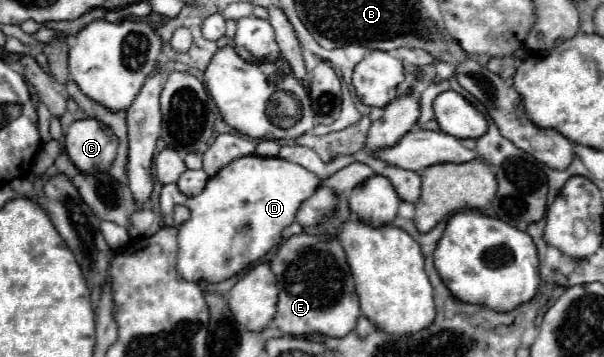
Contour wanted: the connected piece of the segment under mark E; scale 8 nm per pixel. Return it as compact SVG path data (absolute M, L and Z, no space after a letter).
M306 233L294 235L280 245L270 267L276 275L276 283L280 289L278 313L274 317L274 325L280 331L294 335L294 337L324 335L324 337L338 339L338 337L344 337L356 329L356 321L360 317L360 305L358 305L358 299L354 295L354 281L350 275L350 267L346 263L344 249L342 249L338 239L326 239L322 235L306 235Z

